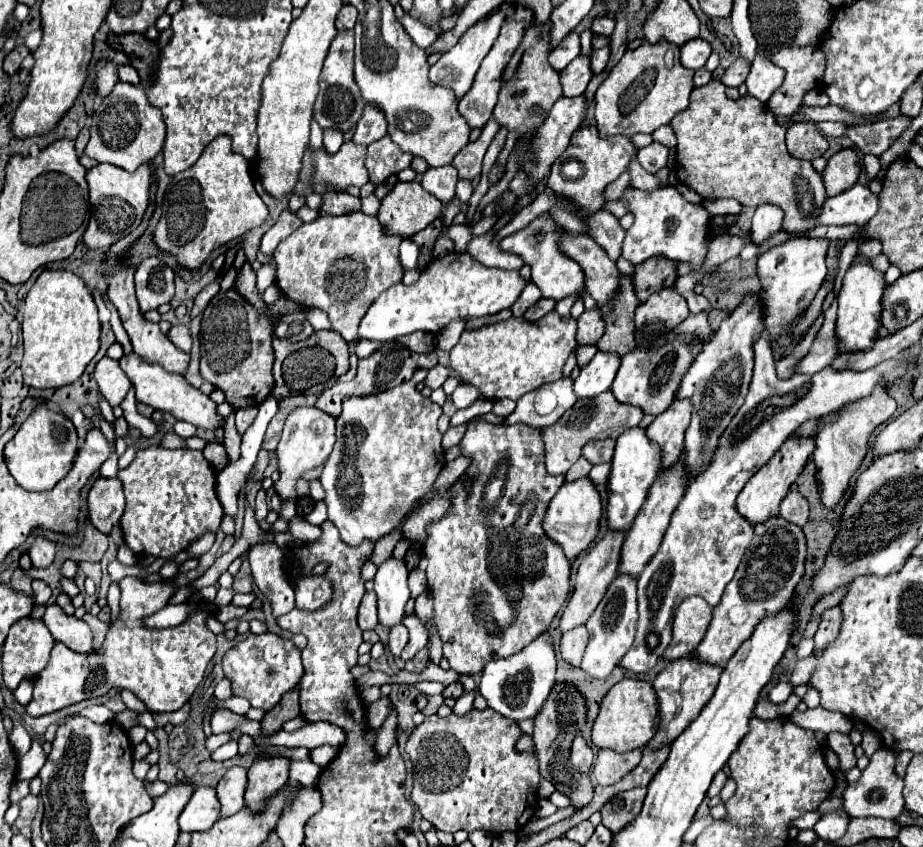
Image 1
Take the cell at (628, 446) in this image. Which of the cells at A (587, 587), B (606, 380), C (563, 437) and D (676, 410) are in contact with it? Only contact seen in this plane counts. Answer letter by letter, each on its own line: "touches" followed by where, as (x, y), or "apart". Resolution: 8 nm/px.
A: touches (617, 529)
B: apart
C: touches (625, 429)
D: touches (657, 444)

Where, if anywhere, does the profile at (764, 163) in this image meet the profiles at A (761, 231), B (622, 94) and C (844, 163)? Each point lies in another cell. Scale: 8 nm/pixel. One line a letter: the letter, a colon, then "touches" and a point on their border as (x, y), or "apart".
A: touches (777, 206)
B: touches (684, 108)
C: touches (823, 186)

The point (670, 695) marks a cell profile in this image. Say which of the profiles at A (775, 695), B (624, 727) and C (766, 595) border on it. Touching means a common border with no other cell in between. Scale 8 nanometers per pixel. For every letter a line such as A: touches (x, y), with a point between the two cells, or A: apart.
A: apart
B: touches (658, 709)
C: touches (706, 662)

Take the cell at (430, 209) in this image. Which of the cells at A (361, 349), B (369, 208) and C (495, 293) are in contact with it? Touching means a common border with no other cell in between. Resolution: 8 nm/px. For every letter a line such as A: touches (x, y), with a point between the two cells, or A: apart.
A: apart
B: touches (378, 208)
C: apart

